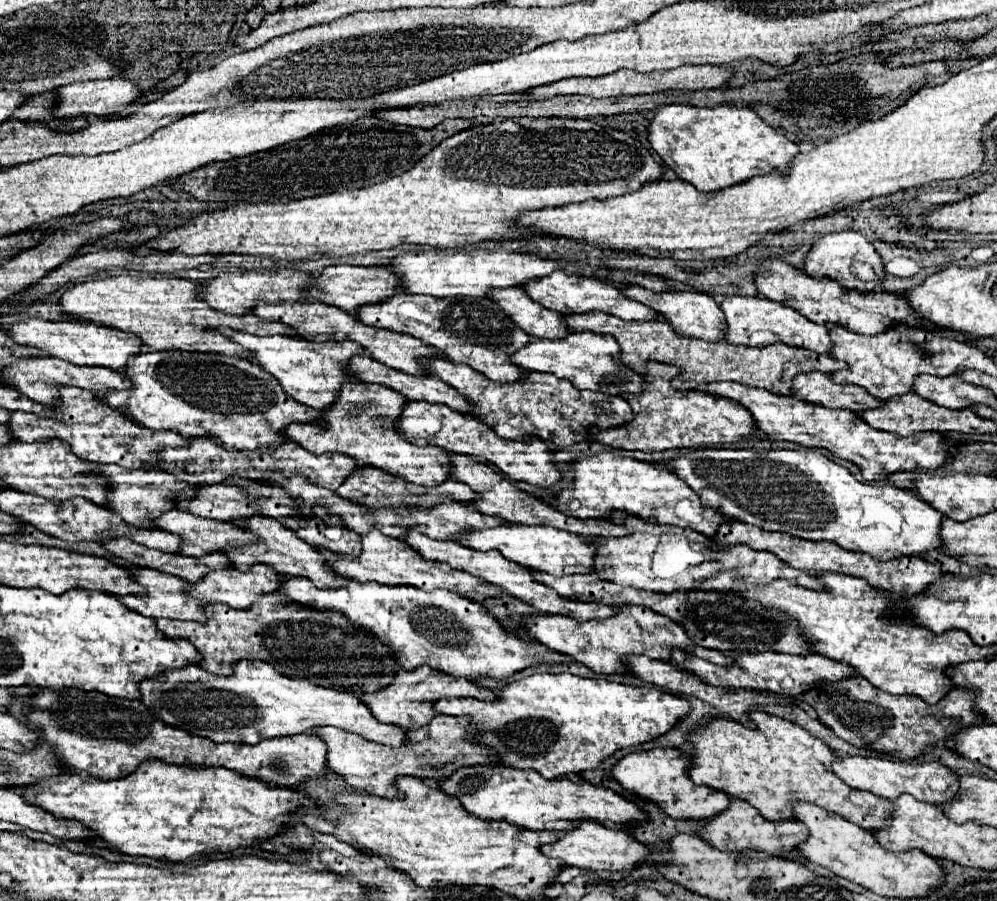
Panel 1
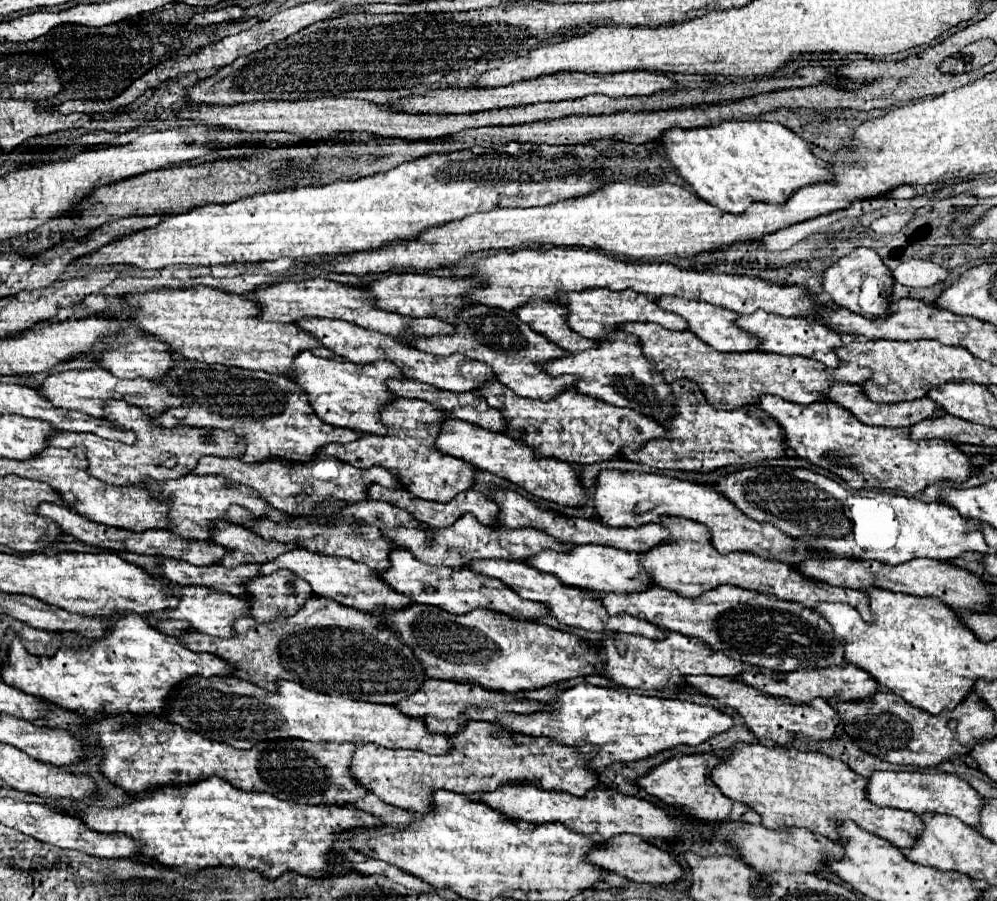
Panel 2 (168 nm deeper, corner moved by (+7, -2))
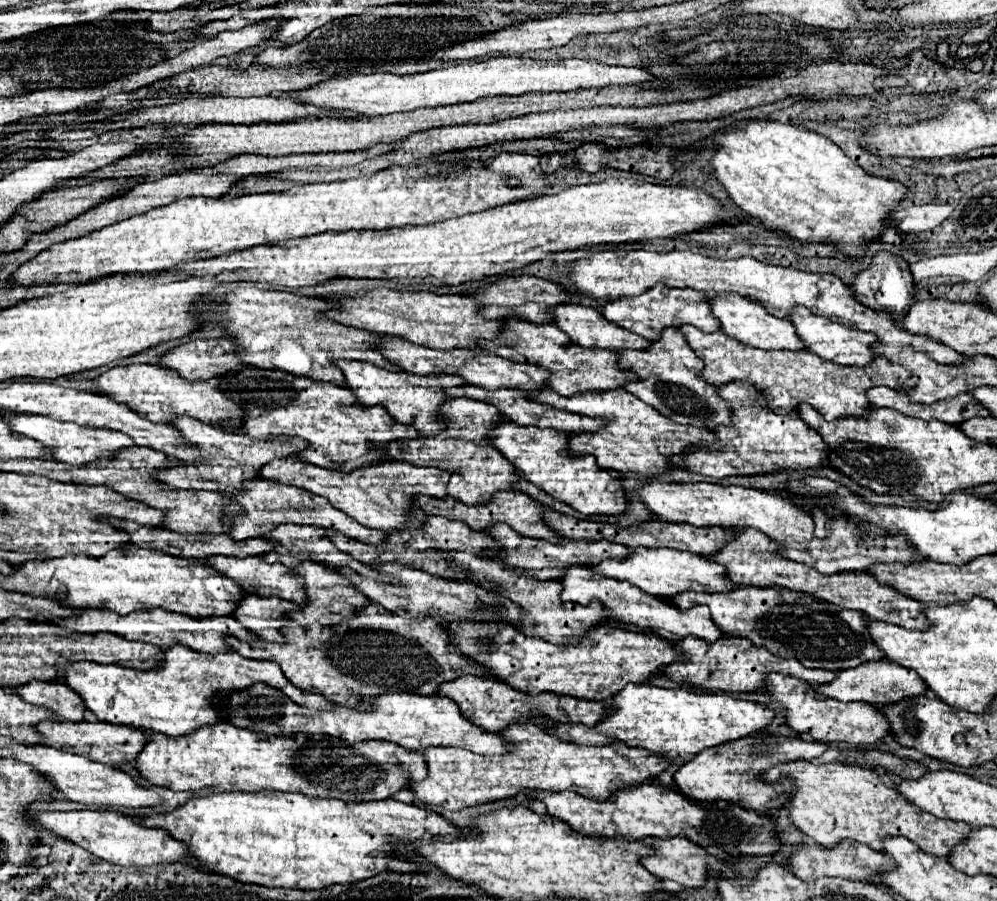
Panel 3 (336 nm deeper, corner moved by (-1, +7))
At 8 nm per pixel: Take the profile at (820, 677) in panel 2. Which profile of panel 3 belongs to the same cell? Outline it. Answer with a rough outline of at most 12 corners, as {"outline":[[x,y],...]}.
{"outline":[[869,661],[815,687],[839,701],[871,705],[925,695],[921,677]]}

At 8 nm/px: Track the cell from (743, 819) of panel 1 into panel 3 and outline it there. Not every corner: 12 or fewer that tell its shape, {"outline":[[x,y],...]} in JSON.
{"outline":[[805,845],[791,857],[807,883],[841,877],[873,883],[893,859],[867,845]]}

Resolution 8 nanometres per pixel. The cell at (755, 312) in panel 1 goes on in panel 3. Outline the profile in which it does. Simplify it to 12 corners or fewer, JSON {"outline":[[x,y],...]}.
{"outline":[[795,307],[791,323],[807,349],[841,365],[875,359],[873,333]]}

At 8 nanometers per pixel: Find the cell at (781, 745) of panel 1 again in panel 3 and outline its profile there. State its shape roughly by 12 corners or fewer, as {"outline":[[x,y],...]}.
{"outline":[[789,761],[791,821],[823,847],[903,835],[945,857],[971,831],[885,771]]}

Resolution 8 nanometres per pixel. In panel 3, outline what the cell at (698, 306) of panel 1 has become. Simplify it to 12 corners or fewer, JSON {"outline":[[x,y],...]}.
{"outline":[[717,295],[721,329],[759,349],[805,349],[793,323],[739,295]]}

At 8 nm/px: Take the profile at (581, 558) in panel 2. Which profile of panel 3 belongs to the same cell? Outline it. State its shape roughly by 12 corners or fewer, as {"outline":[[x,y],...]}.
{"outline":[[639,547],[595,573],[629,581],[649,595],[737,589],[713,559]]}

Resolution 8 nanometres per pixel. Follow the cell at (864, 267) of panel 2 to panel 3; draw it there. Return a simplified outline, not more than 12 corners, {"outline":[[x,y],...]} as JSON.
{"outline":[[881,251],[857,275],[857,301],[901,315],[915,303],[909,263]]}

